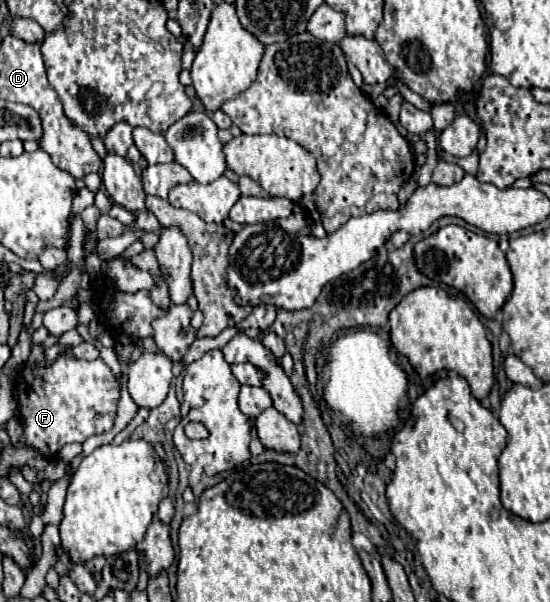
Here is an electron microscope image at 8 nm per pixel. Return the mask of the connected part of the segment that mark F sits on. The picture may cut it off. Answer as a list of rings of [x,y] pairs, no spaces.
[[[34,347],[28,361],[34,361],[36,369],[24,367],[16,389],[26,443],[30,447],[40,451],[48,461],[54,461],[62,445],[74,441],[84,443],[90,435],[112,429],[122,379],[116,377],[100,357],[98,361],[76,361],[72,357],[58,355],[54,365],[46,367],[44,349]]]

